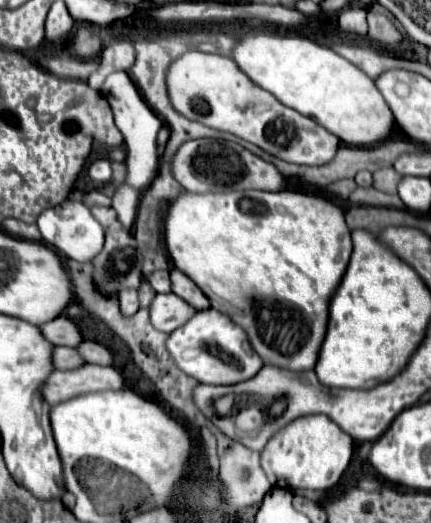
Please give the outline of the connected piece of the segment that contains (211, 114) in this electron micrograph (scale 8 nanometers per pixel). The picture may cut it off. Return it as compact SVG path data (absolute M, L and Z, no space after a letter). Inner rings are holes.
M189 51L171 63L167 85L173 107L179 113L185 113L185 117L233 133L287 163L325 165L335 157L341 145L333 133L317 125L313 119L285 107L269 91L255 85L231 57Z

